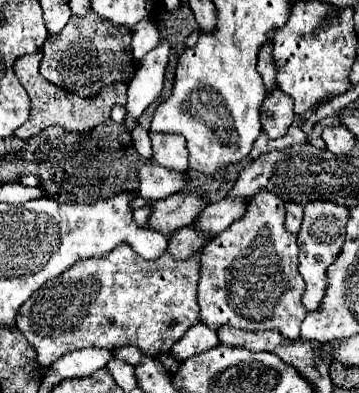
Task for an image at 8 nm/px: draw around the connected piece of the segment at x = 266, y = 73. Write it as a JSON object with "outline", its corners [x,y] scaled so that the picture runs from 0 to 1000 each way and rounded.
{"outline":[[[749,104],[733,115],[727,135],[721,135],[721,155],[716,155],[716,181],[727,186],[727,201],[744,221],[744,232],[766,226],[766,206],[760,206],[760,155],[749,155]]]}

